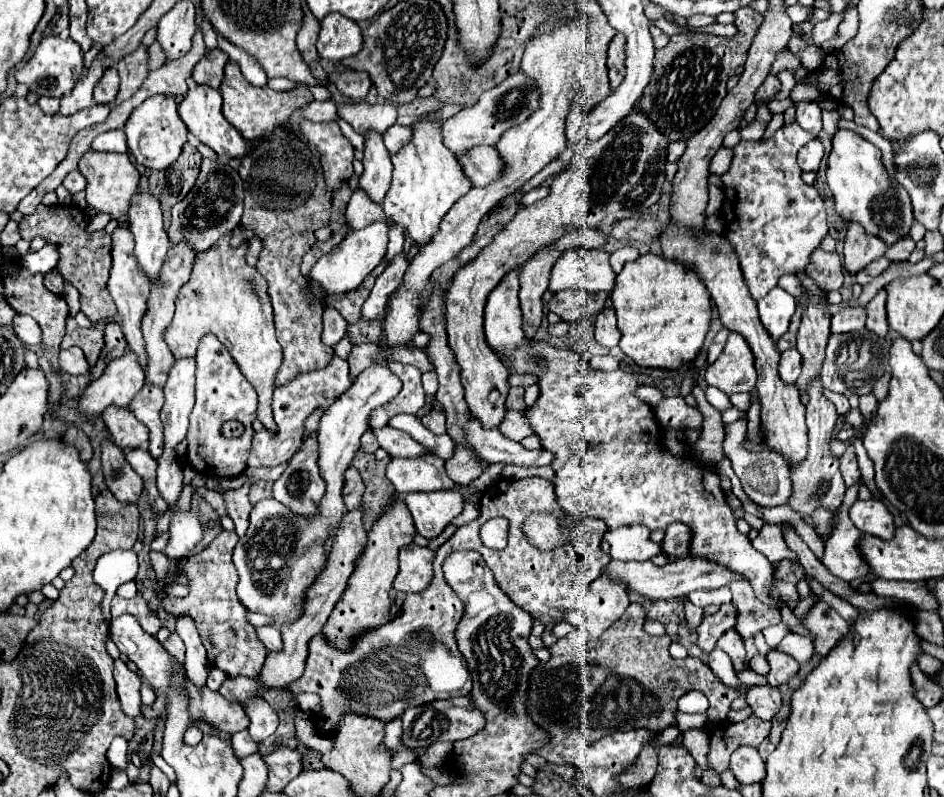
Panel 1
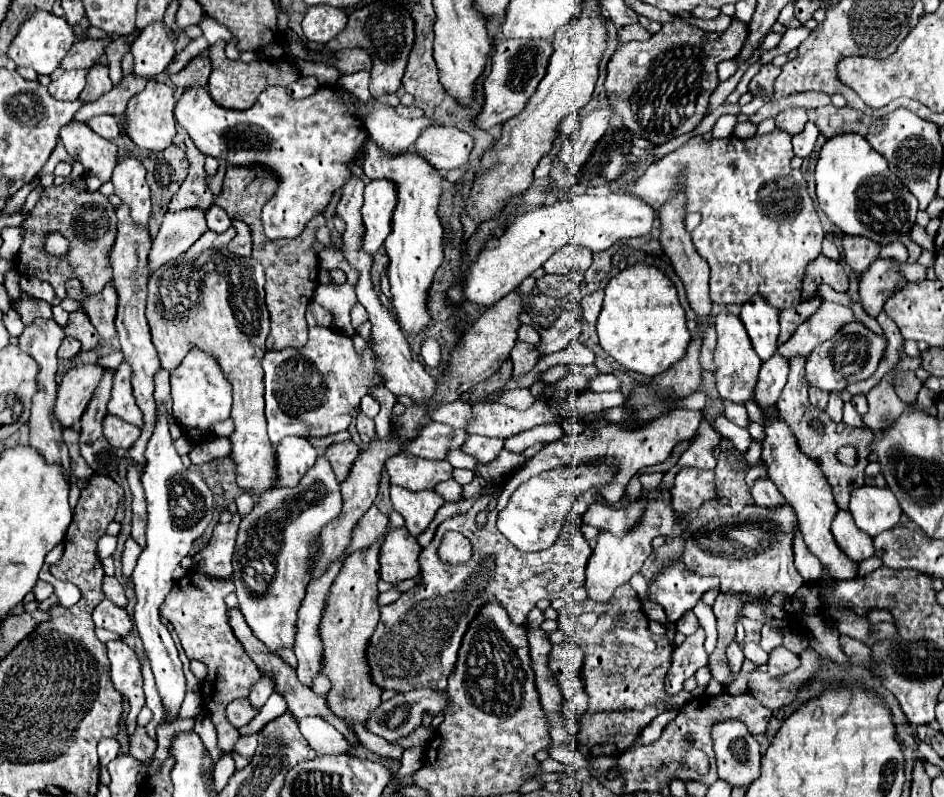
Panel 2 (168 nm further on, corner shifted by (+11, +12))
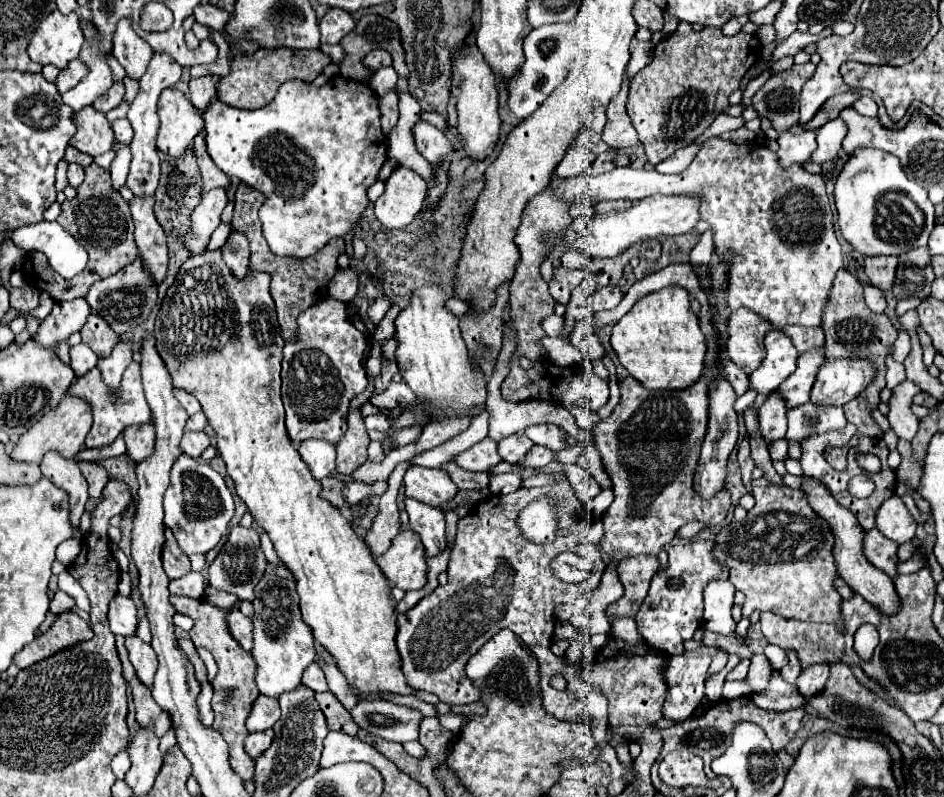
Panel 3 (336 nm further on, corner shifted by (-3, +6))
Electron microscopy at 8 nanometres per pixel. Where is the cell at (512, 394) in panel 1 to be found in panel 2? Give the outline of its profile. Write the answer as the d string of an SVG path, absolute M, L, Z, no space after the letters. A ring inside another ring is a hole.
M515 345L511 351L511 359L513 359L511 379L517 379L517 377L523 377L525 373L529 373L537 365L539 353L531 345Z

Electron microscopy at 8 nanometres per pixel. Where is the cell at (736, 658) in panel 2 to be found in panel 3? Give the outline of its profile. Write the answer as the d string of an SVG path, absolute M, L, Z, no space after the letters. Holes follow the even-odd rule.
M753 655L745 683L753 689L753 693L763 693L763 691L767 691L767 683L769 683L771 675L773 675L773 667L769 665L767 657L765 655Z

